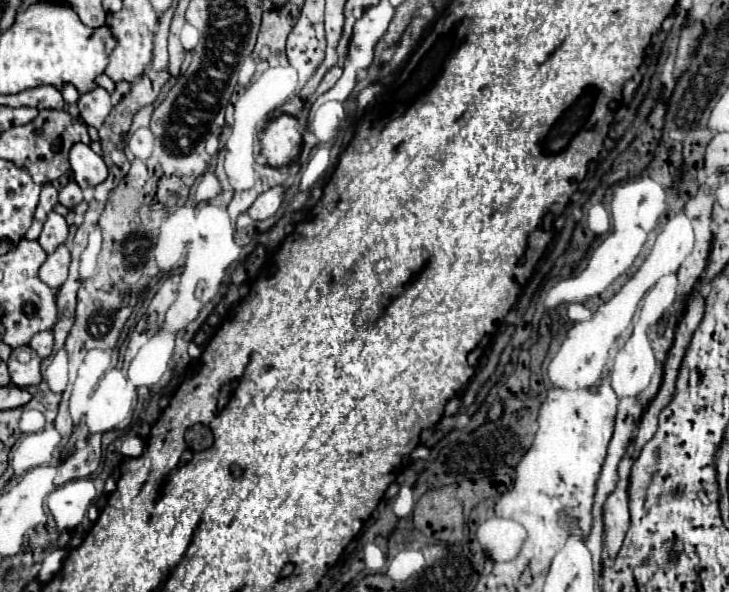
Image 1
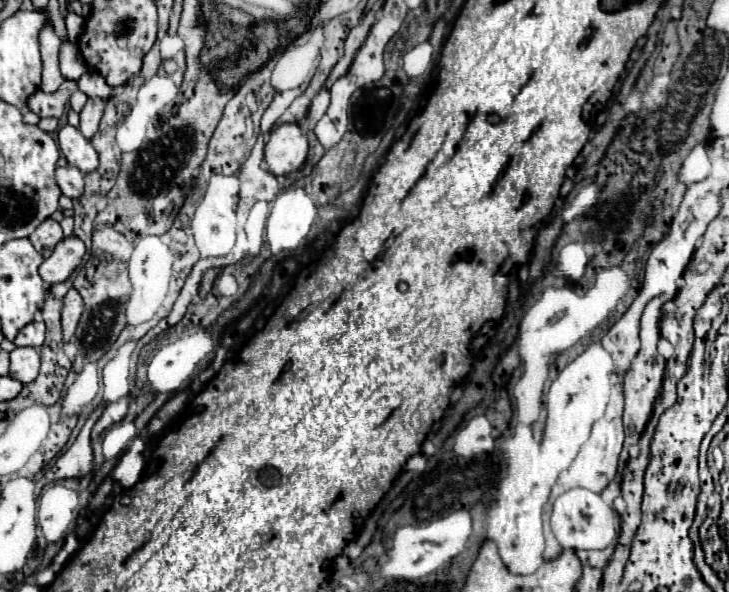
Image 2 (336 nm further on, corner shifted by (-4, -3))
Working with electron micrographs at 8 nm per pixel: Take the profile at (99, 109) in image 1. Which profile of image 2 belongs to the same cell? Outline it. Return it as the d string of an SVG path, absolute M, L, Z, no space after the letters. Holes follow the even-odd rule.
M89 98L89 100L85 102L85 106L81 108L81 112L79 112L79 116L81 116L79 130L81 130L81 134L83 134L87 140L91 140L93 134L97 132L99 120L101 120L101 116L103 116L103 108L105 108L105 102L103 102L101 98Z

